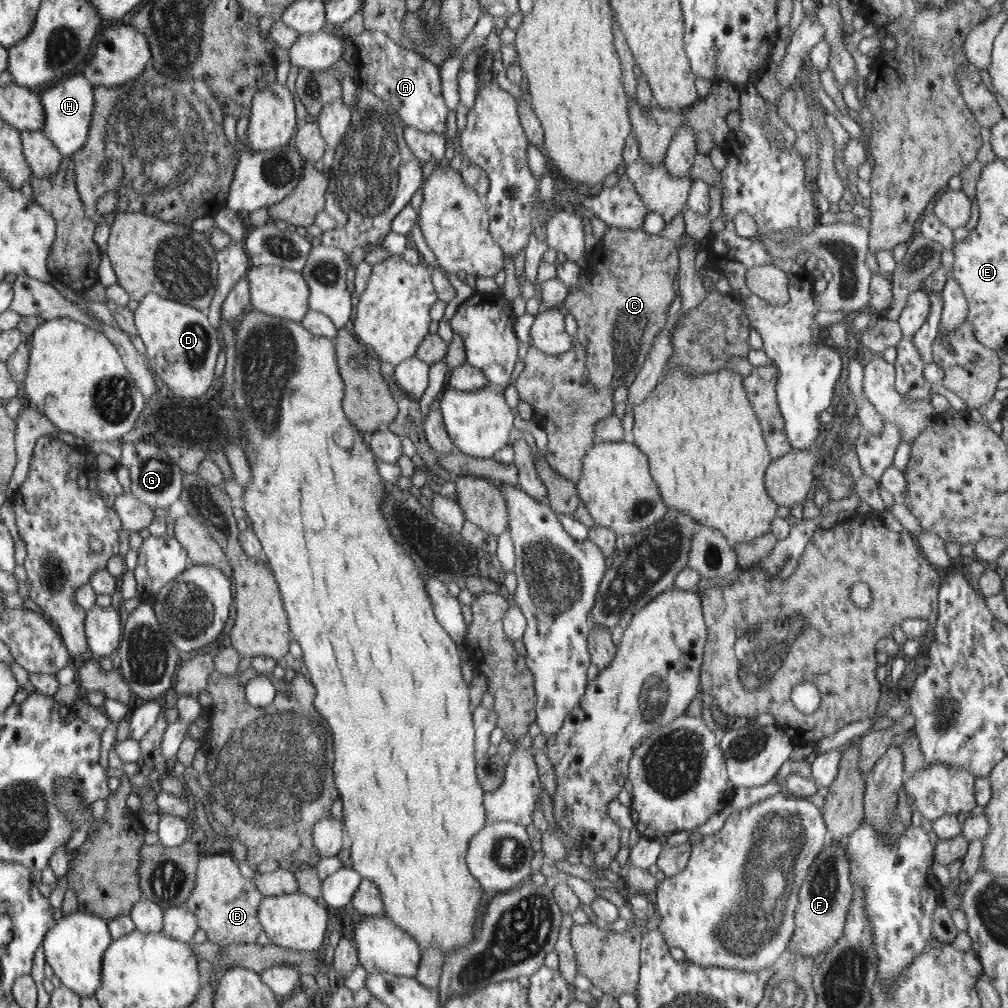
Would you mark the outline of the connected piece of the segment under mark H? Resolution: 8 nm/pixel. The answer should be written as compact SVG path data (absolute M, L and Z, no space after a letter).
M81 72L73 74L72 78L64 79L64 82L56 86L45 88L42 92L42 103L46 111L46 120L44 121L42 131L66 157L72 155L83 148L88 140L88 128L91 128L90 118L93 117L92 104L95 104L95 98L92 98L92 85Z

